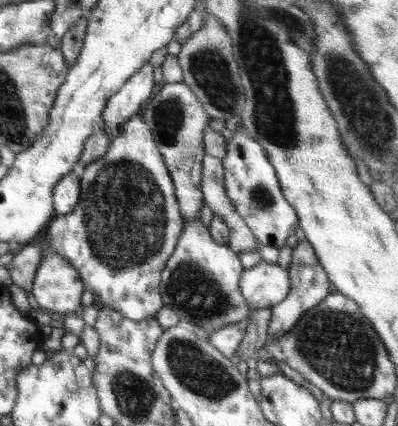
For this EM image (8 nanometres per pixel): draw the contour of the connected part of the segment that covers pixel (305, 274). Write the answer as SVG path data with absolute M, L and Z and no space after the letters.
M306 239L299 241L298 245L293 248L292 259L287 270L290 276L291 288L282 301L270 307L272 317L267 329L267 339L269 341L273 341L277 337L282 337L284 333L288 333L306 311L317 306L330 294L331 281L328 279L324 268L320 265L318 258L316 258L312 245Z

